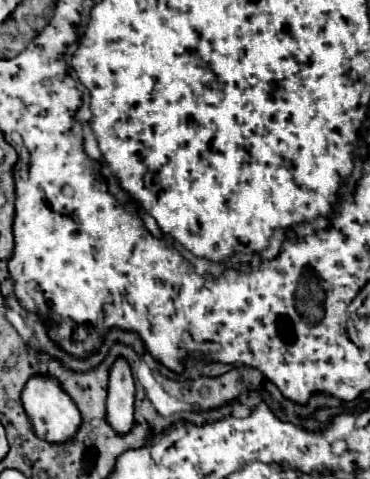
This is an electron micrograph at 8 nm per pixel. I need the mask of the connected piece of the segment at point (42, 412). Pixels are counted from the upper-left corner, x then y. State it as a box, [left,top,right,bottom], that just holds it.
[22,376,80,444]

